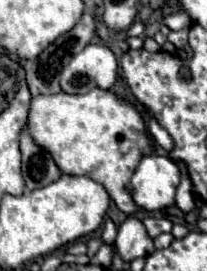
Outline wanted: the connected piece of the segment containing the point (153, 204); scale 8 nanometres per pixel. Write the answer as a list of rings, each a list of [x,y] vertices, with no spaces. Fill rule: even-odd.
[[[144,155],[134,171],[128,191],[140,209],[158,211],[158,209],[164,209],[174,203],[174,195],[176,195],[178,185],[180,185],[180,169],[172,159],[168,159],[164,155]]]

